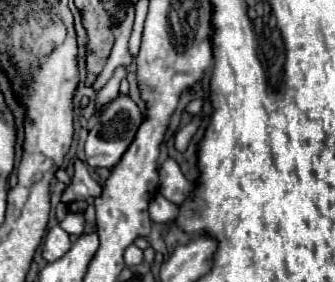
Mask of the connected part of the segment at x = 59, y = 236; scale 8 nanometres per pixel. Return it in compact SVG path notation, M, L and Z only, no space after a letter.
M58 225L52 227L46 235L46 241L44 241L44 249L42 249L42 255L48 263L60 259L62 255L66 255L70 251L72 243L70 243L70 237L66 231L62 231Z

